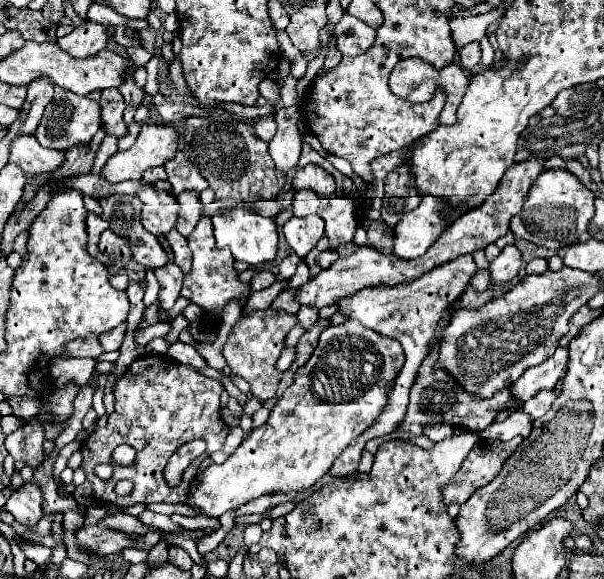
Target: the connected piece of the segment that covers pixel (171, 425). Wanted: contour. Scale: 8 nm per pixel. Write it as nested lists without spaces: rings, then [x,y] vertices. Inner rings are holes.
[[[159,356],[137,358],[115,386],[115,412],[109,416],[107,426],[93,430],[83,442],[81,468],[85,470],[87,480],[93,484],[93,498],[99,498],[101,504],[109,502],[117,506],[133,506],[137,502],[177,504],[186,500],[198,464],[194,465],[193,461],[184,470],[181,485],[172,489],[163,476],[163,470],[171,454],[181,444],[187,444],[191,440],[207,440],[209,454],[223,448],[223,442],[227,438],[227,424],[219,416],[221,392],[221,382],[195,372],[191,366],[181,366]],[[119,444],[129,444],[137,450],[135,460],[127,468],[121,468],[113,462],[113,450]],[[103,462],[115,466],[113,478],[105,482],[93,476],[93,468]],[[123,478],[133,480],[135,488],[131,496],[121,498],[113,492],[113,488]]]

